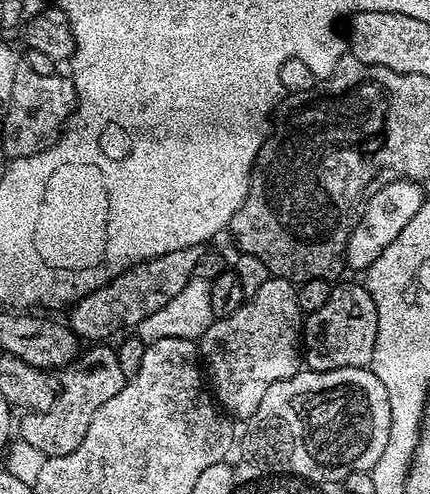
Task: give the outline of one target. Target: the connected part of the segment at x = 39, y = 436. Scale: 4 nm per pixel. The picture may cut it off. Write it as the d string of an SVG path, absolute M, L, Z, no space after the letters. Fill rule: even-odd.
M103 342L89 348L91 349L88 352L86 349L75 361L62 369L61 387L55 405L44 412L23 412L23 421L20 424L18 421L18 435L29 442L29 446L41 450L44 457L64 456L77 450L97 410L101 410L101 406L105 406L105 402L109 402L109 398L113 398L113 394L117 394L117 390L124 386L125 377L121 362L117 362L115 348Z

